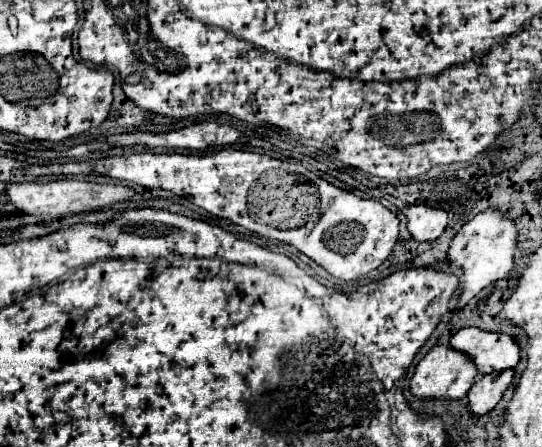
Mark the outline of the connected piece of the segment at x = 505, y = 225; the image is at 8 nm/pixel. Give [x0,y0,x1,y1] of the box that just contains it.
[448,208,520,308]

